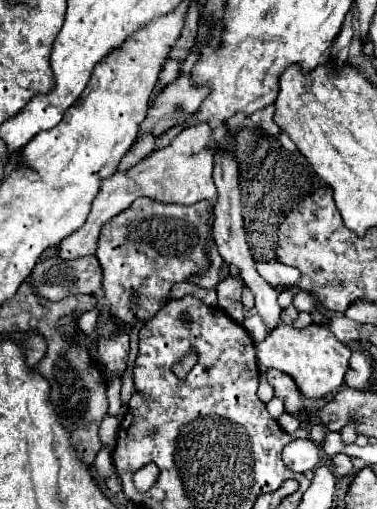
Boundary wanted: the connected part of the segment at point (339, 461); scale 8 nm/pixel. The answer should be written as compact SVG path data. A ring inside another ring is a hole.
M334 454L330 458L330 462L332 462L332 468L334 468L336 474L340 474L340 476L352 474L352 462L350 462L350 458L346 454Z

